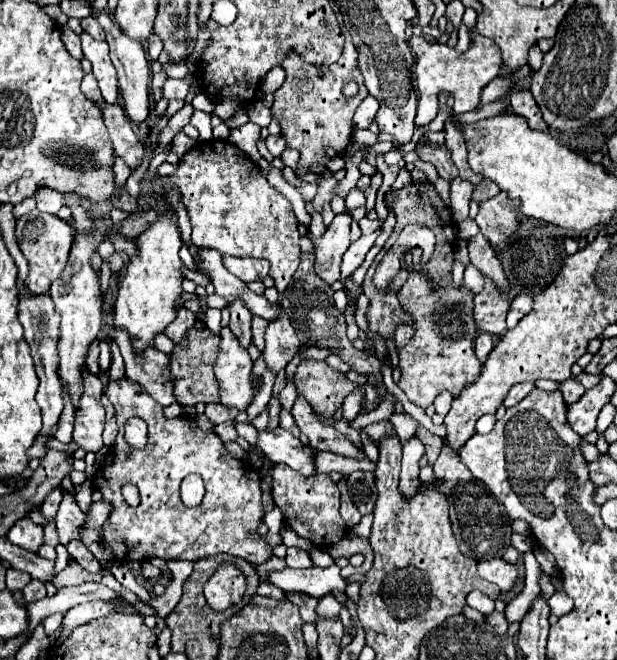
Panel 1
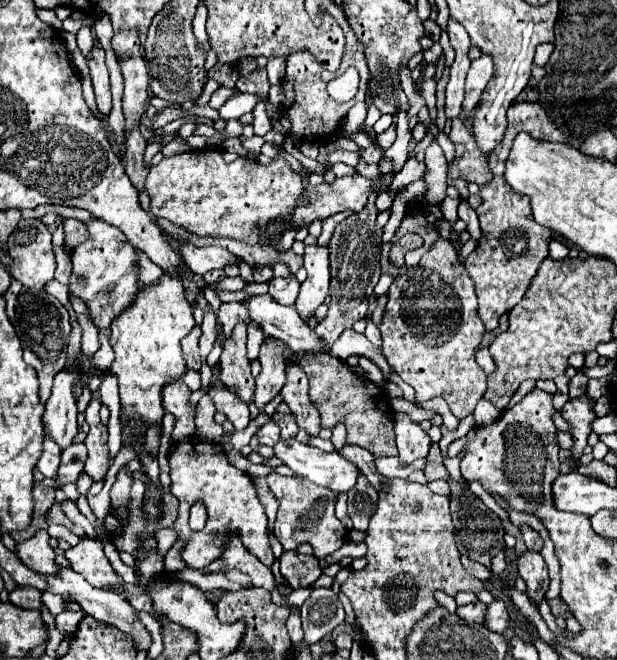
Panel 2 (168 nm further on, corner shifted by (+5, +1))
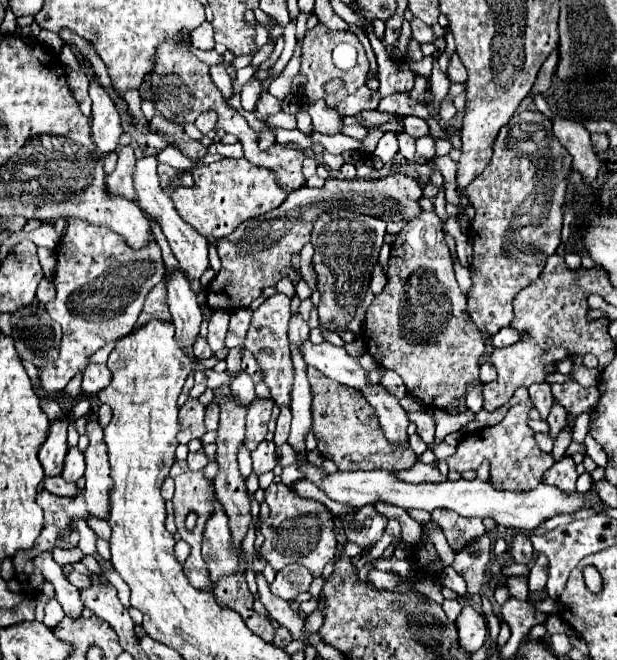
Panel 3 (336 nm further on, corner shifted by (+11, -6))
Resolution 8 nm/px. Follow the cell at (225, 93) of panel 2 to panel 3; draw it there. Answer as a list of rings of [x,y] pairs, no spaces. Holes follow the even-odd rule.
[[[247,82],[247,84],[243,86],[243,90],[241,90],[241,106],[243,110],[253,112],[259,94],[261,94],[261,84],[257,84],[257,82]]]

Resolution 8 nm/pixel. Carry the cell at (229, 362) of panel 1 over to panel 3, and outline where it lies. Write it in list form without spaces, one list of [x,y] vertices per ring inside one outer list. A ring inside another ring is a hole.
[[[243,446],[239,450],[239,470],[241,470],[241,476],[247,480],[251,474],[251,454]]]

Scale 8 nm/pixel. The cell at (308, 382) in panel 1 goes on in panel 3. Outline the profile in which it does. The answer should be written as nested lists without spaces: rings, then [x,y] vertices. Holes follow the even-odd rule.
[[[307,368],[307,376],[313,388],[313,434],[317,438],[317,450],[323,458],[333,460],[337,470],[409,470],[415,464],[417,458],[411,448],[393,448],[393,444],[385,440],[373,406],[369,406],[357,390],[329,380],[317,372],[317,368]]]

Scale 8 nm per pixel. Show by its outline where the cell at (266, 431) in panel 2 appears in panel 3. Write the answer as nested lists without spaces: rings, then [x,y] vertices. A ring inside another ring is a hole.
[[[261,442],[257,446],[257,450],[251,452],[251,458],[253,458],[253,472],[255,474],[265,474],[265,472],[271,472],[275,468],[275,444],[273,442]]]

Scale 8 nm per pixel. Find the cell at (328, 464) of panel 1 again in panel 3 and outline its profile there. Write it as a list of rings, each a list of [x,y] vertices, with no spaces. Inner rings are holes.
[[[415,462],[413,468],[403,470],[403,472],[395,472],[399,476],[399,480],[407,480],[411,484],[419,484],[419,482],[443,482],[447,480],[447,476],[443,476],[435,466],[431,464],[423,464],[423,462]]]

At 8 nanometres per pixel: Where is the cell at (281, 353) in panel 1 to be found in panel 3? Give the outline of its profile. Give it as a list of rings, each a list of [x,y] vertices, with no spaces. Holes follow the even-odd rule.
[[[255,400],[249,408],[247,408],[247,432],[245,432],[245,448],[249,452],[253,452],[259,442],[265,440],[267,434],[267,424],[271,418],[271,410],[273,410],[273,402],[271,400]]]

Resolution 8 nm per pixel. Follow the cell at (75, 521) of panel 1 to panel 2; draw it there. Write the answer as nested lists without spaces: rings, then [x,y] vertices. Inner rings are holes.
[[[85,535],[75,547],[65,549],[65,557],[69,559],[71,567],[95,587],[111,587],[121,583],[121,577],[113,571],[109,559],[103,553],[101,541],[93,541]]]

